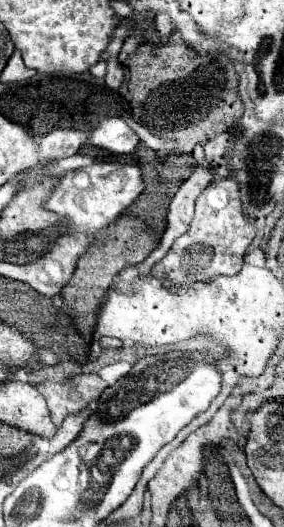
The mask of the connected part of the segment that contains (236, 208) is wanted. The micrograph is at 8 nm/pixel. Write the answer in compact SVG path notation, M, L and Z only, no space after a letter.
M219 178L211 182L195 202L195 216L189 230L179 236L167 256L155 266L153 274L169 278L177 284L207 282L219 274L233 276L243 266L243 256L255 238L255 228L241 212L239 186L235 178Z

